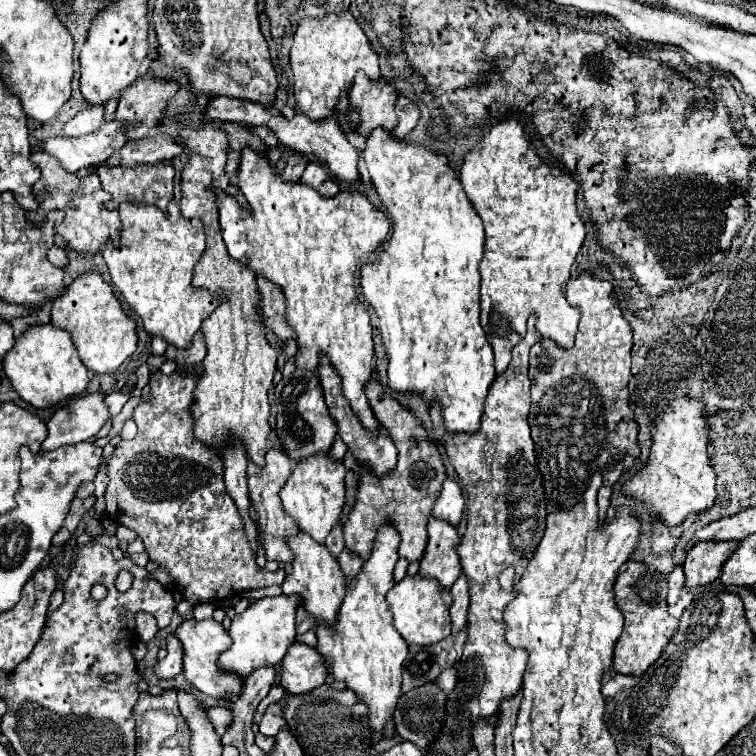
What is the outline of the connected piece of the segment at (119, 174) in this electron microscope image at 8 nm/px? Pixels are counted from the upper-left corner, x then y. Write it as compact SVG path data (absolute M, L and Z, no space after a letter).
M164 160L156 164L138 164L134 168L110 168L104 164L96 166L96 172L100 176L102 188L112 194L116 202L122 200L134 200L134 202L148 202L156 204L160 210L166 210L168 202L172 200L172 186L174 186L175 170L170 160Z

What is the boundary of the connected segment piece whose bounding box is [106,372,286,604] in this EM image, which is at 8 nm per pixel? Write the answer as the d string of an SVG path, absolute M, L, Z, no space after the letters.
M156 372L150 378L152 398L134 410L138 434L134 440L120 442L108 464L110 482L106 490L106 510L108 514L118 516L120 524L134 530L144 540L150 560L156 560L162 568L168 568L178 590L188 602L196 604L220 602L254 588L280 586L286 572L284 568L278 568L276 572L258 568L236 502L226 492L224 462L220 456L214 456L206 444L194 440L194 416L190 416L194 380L198 380L196 372L174 372L170 376Z

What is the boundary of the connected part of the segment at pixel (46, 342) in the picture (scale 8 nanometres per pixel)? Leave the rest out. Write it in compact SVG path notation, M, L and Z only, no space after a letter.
M52 324L28 326L16 338L12 350L4 356L2 368L12 388L20 394L20 398L36 408L56 406L70 396L78 396L90 382L88 370L82 364L78 350L74 348L74 342L70 342L70 332Z

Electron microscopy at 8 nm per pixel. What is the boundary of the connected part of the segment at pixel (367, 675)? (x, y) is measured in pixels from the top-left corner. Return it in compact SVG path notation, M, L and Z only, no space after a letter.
M386 522L380 530L378 536L374 540L370 558L364 562L362 570L358 572L358 576L354 576L354 580L350 580L348 588L346 588L346 596L344 602L338 610L338 624L334 624L334 628L316 628L316 636L318 636L318 652L326 658L326 664L330 668L330 674L334 676L334 680L344 680L346 686L350 690L354 690L364 704L368 704L370 708L370 724L374 730L378 730L384 738L394 736L394 708L396 702L400 698L400 680L402 680L402 662L408 656L408 644L402 640L402 636L398 636L396 628L392 626L392 616L386 604L386 592L394 586L394 566L398 562L398 544L400 544L400 536L398 530L394 528L394 524Z

